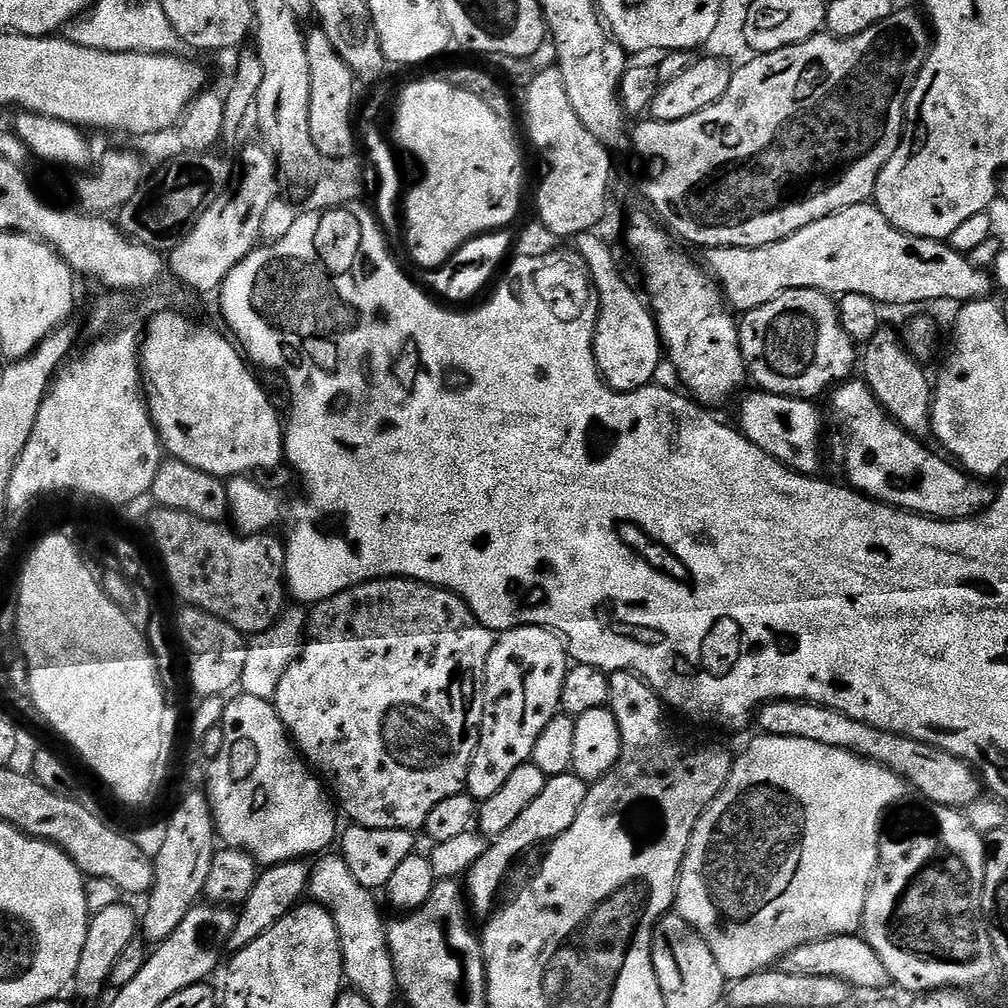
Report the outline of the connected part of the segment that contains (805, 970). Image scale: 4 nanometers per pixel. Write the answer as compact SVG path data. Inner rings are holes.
M860 934L827 936L821 940L806 942L780 959L778 971L791 976L842 980L853 989L865 988L868 992L876 992L879 988L889 987L890 984L886 966L882 966L882 958L874 954L874 950Z

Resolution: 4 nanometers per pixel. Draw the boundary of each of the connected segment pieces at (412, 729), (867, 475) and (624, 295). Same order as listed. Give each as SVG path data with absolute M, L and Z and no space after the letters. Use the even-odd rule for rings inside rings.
M385 578L367 580L365 584L348 588L328 600L321 600L307 613L306 636L306 643L300 649L300 657L288 667L286 674L282 674L282 682L278 682L274 701L280 721L284 723L299 755L315 769L319 779L330 789L339 811L343 815L345 812L351 823L374 830L406 830L415 833L423 829L430 810L434 810L434 806L438 806L438 802L445 798L465 791L468 783L470 762L480 741L480 719L484 713L484 667L494 643L493 632L489 628L483 628L478 618L468 609L468 605L453 592L433 588L431 584L421 584L418 580Z
M849 379L839 385L831 396L833 436L829 440L827 437L826 456L832 459L838 471L848 475L847 483L855 491L897 510L915 512L917 516L927 516L933 520L966 520L969 516L980 515L992 503L993 489L988 489L983 479L965 472L939 451L931 452L923 439L909 434L881 408L863 379Z
M595 231L583 232L575 237L574 244L592 275L592 282L596 285L596 292L600 295L600 317L596 323L596 337L592 345L596 355L596 365L603 377L605 384L615 392L638 392L642 388L649 387L654 378L654 370L658 370L662 359L662 345L660 342L660 330L656 326L655 315L650 311L649 305L640 301L640 296L624 281L620 268L616 265L616 256L612 248L596 236Z

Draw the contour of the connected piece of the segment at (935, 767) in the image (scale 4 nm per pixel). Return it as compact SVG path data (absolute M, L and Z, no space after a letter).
M770 700L760 705L754 724L766 736L806 738L806 742L822 742L822 746L841 748L864 760L873 760L875 764L898 774L911 791L913 788L918 795L925 796L923 799L930 804L964 810L982 796L982 781L964 760L938 752L908 736L872 728L866 722L858 722L821 704L805 704L802 700Z

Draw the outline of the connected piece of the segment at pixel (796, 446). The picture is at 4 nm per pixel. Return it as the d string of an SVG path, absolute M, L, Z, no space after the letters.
M752 390L740 404L735 423L747 440L779 464L785 464L802 476L812 476L820 468L822 460L822 436L820 440L820 412L813 401L795 396L776 396L772 392Z

